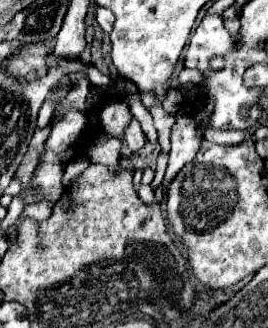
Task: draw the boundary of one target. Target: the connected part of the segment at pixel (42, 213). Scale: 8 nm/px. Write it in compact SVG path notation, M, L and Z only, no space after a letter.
M28 205L28 209L24 209L24 215L20 215L20 219L32 217L36 221L44 221L50 215L52 215L52 209L48 209L48 205Z

